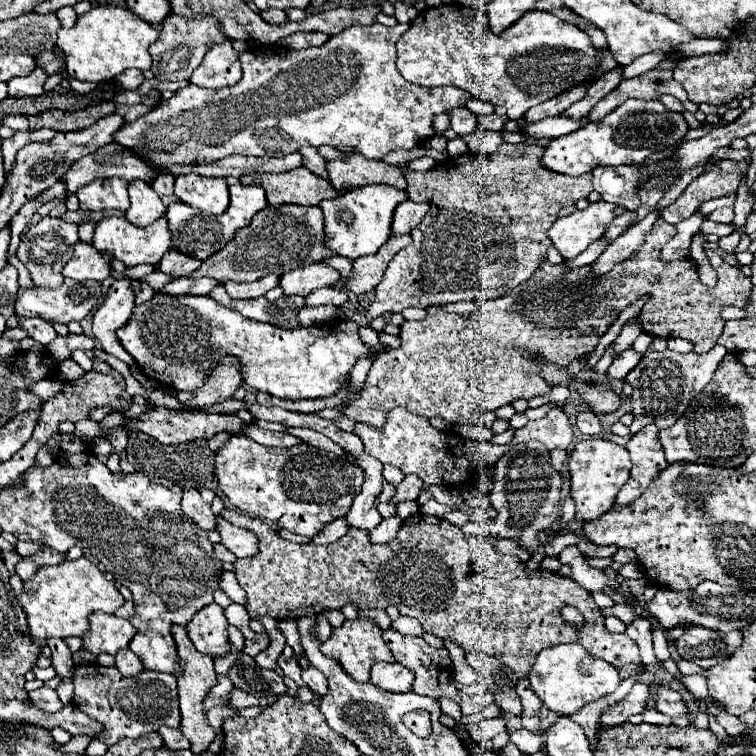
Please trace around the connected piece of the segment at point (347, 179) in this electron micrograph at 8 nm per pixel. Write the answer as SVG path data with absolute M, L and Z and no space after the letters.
M347 152L347 160L333 160L327 162L331 184L337 192L341 190L355 190L367 184L389 184L399 190L407 188L405 182L405 168L389 166L385 162L367 160L361 154Z

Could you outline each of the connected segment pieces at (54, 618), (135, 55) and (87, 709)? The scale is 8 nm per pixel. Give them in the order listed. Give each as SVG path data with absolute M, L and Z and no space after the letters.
M87 558L65 560L57 566L41 566L29 580L23 582L19 604L27 616L29 632L35 638L67 638L85 634L87 616L95 610L113 614L123 604L121 592L109 582L103 572Z
M107 4L107 6L93 6L87 14L77 18L73 28L61 28L59 38L57 38L57 48L63 52L63 62L65 62L69 76L73 76L77 80L85 80L85 82L103 82L103 80L109 80L109 78L113 78L113 76L129 70L129 68L149 70L151 56L149 56L147 48L151 42L157 40L157 34L159 32L151 24L137 18L127 8Z
M87 664L77 666L73 674L75 696L73 704L85 712L89 718L103 724L103 730L93 736L103 740L107 746L113 746L121 738L139 738L147 732L157 732L161 726L179 728L179 704L177 704L177 680L173 674L149 672L143 670L137 676L121 676L121 672L111 666Z

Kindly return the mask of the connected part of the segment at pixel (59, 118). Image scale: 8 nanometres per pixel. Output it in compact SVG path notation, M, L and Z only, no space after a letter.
M101 102L101 104L95 104L91 108L85 108L85 110L77 110L77 112L47 110L47 112L35 114L35 116L27 116L27 118L29 118L31 130L49 128L49 130L57 130L57 132L71 132L71 130L89 128L99 118L115 114L115 112L117 112L115 102Z

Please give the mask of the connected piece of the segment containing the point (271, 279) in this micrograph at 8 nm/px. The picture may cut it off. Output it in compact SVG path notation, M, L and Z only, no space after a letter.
M265 276L255 282L223 282L231 298L259 298L279 284L277 276Z

